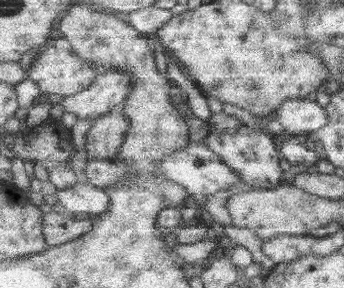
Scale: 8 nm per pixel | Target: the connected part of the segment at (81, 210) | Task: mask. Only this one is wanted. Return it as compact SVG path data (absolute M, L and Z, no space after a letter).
M88 181L78 182L70 189L58 189L56 196L67 211L79 215L105 214L112 205L107 190L100 189Z

